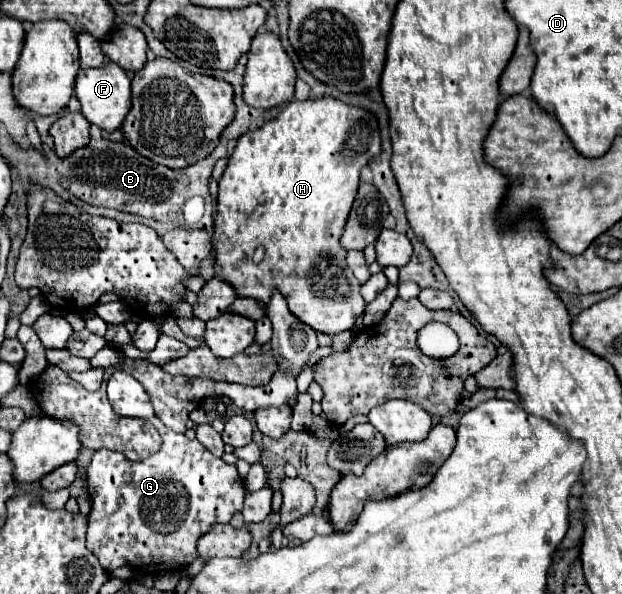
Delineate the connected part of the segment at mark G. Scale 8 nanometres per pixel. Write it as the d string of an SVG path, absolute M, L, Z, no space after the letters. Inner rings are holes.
M116 370L108 380L108 400L118 416L124 418L140 418L150 422L162 436L162 448L142 462L132 462L124 458L124 454L112 450L96 450L90 464L88 464L88 492L92 500L92 510L88 516L88 532L86 532L86 546L88 550L100 560L100 566L106 572L112 572L118 566L132 566L132 568L146 568L154 572L168 572L176 568L186 568L196 560L196 542L206 528L220 522L230 522L234 512L242 510L244 502L244 482L236 472L236 466L226 464L222 458L208 452L196 438L190 440L184 434L178 434L156 418L148 394L142 384L128 372ZM180 498L186 498L186 510L180 514L176 512L176 504Z

